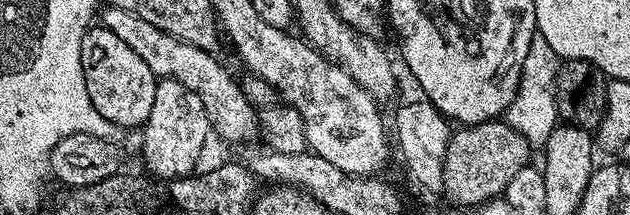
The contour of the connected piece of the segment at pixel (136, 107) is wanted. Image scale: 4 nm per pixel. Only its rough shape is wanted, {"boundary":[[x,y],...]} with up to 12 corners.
{"boundary":[[110,29],[82,37],[94,109],[143,128],[158,77]]}

